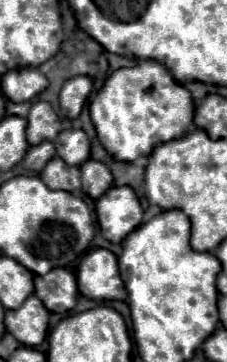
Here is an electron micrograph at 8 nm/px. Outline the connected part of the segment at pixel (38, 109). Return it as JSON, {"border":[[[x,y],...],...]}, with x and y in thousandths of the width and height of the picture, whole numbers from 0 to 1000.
{"border":[[[159,282],[132,298],[123,315],[123,354],[115,354],[115,381],[141,403],[194,392],[194,387],[238,387],[256,376],[256,365],[273,359],[264,331],[247,320],[247,309],[229,304],[229,293],[211,282]]]}

